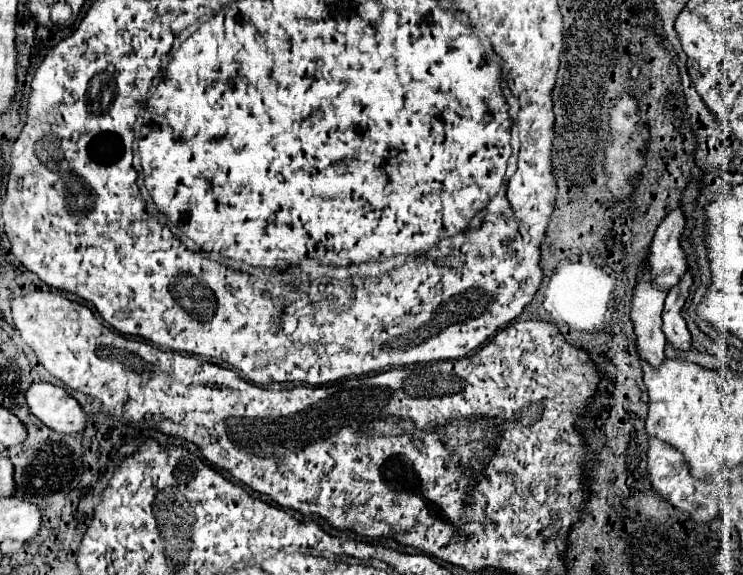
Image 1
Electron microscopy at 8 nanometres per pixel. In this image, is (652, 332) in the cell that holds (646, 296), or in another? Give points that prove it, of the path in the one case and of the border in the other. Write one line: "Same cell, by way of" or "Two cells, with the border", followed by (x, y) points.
Same cell, by way of (655, 331)

